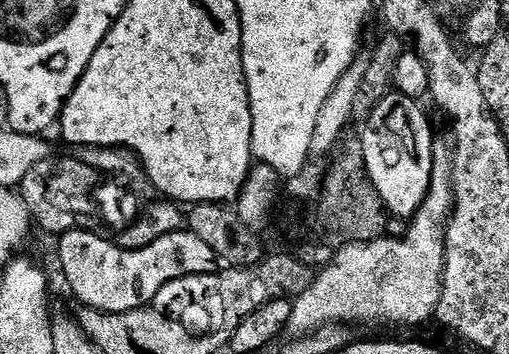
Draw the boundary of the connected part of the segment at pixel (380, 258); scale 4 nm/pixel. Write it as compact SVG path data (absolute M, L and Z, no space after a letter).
M449 145L434 147L430 187L413 218L409 219L403 238L383 236L374 242L357 242L341 247L326 267L314 275L314 283L293 299L292 320L288 327L294 336L311 334L321 326L349 324L357 328L365 322L395 322L398 326L418 326L435 317L442 295L442 268L446 259L446 227L454 208L454 156Z

